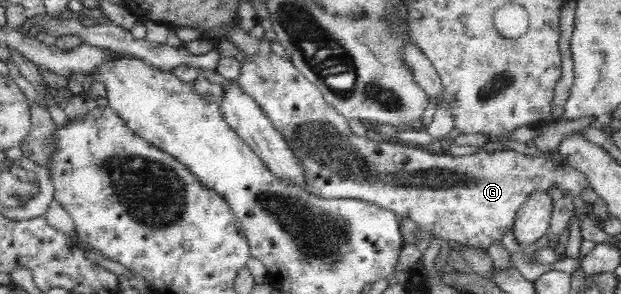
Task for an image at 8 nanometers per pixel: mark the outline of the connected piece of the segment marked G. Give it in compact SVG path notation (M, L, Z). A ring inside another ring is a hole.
M272 51L268 55L247 54L237 79L272 122L273 128L289 144L303 171L303 183L312 193L325 198L369 201L382 209L393 211L399 217L414 219L433 238L452 244L482 250L490 245L500 244L506 231L514 229L516 213L536 188L549 190L556 185L566 196L572 198L580 197L580 193L590 183L584 173L568 164L514 150L503 149L488 153L479 149L470 155L452 156L449 153L431 154L427 150L394 141L372 141L366 134L352 132L348 118L324 99L320 88L308 80L290 59Z

